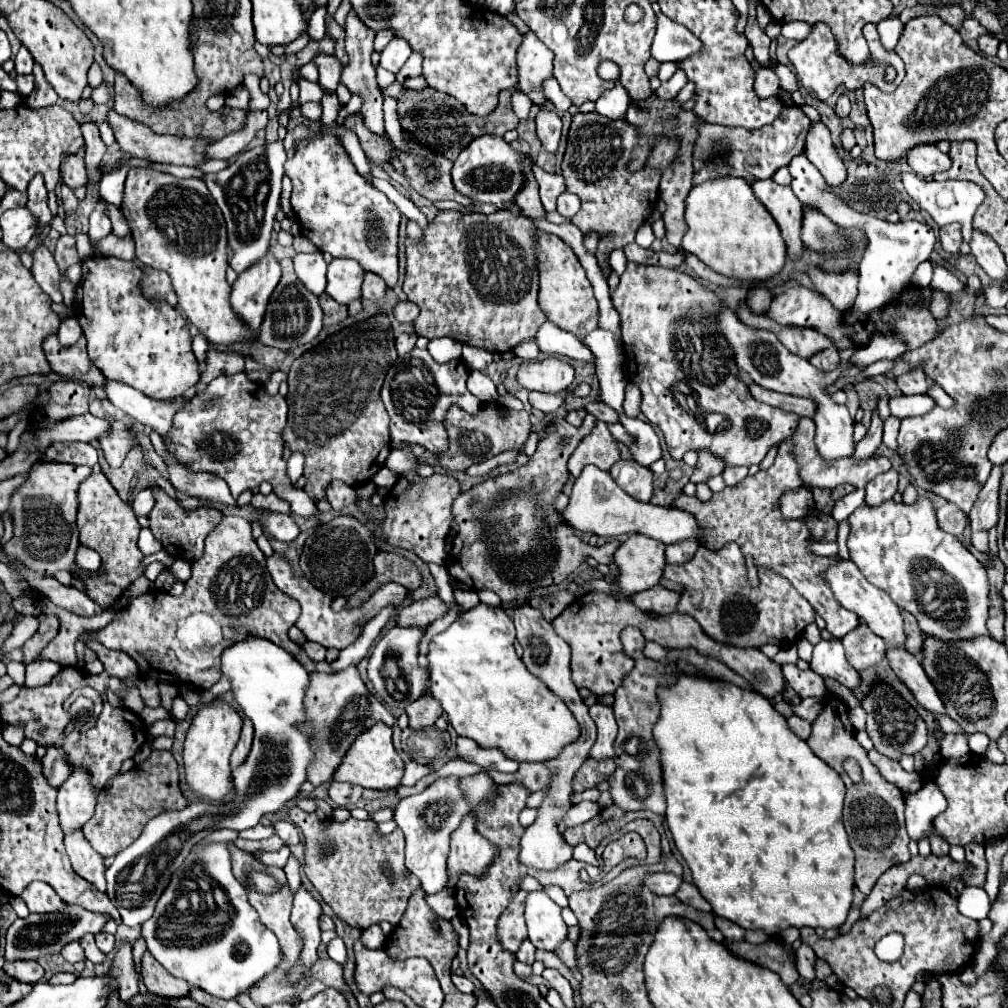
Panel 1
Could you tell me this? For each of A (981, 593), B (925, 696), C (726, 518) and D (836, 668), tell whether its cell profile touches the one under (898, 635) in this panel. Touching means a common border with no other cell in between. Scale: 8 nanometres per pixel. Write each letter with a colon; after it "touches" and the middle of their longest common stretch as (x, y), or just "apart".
A: touches (874, 584)
B: touches (895, 647)
C: touches (833, 592)
D: apart

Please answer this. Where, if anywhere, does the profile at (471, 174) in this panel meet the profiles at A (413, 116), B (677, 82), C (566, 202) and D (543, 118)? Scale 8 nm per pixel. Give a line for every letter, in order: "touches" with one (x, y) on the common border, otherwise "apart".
A: touches (474, 139)
B: apart
C: apart
D: apart

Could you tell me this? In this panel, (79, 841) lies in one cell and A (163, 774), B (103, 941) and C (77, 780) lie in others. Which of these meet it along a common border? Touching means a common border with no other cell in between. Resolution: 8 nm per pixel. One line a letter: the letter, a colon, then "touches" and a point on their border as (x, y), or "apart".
A: touches (91, 844)
B: apart
C: touches (72, 832)

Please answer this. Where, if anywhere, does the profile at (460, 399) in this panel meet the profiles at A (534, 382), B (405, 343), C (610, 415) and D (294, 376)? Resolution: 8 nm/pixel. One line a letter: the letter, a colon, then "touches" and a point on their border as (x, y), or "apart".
A: apart
B: touches (407, 352)
C: apart
D: touches (384, 405)

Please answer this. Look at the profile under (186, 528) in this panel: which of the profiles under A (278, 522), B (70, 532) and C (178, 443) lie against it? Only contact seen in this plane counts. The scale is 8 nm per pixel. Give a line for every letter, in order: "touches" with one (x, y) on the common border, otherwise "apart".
A: apart
B: apart
C: apart

